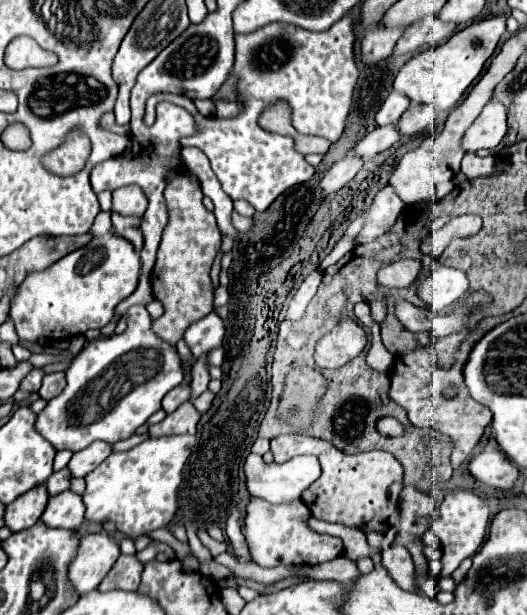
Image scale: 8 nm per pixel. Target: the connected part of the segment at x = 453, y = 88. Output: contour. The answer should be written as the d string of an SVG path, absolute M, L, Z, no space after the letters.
M502 16L474 22L472 26L456 32L446 44L440 44L410 58L400 68L394 80L394 90L404 92L414 104L432 106L436 112L452 110L466 92L466 88L482 72L484 62L494 54L504 30L506 30L506 18L502 20Z

